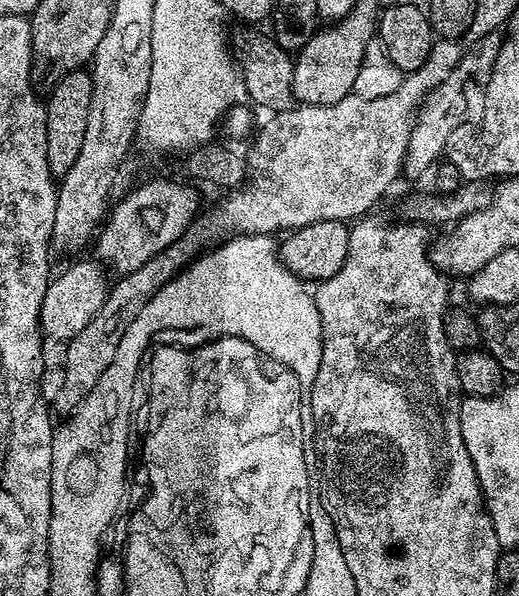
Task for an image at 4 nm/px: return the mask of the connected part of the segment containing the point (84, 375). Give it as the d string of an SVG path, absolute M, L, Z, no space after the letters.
M436 39L429 50L429 58L425 58L425 62L416 72L406 73L401 86L397 86L397 90L385 98L361 98L352 94L341 98L341 102L333 102L333 106L299 104L286 108L283 112L268 115L268 120L260 128L258 125L250 141L251 149L245 152L247 179L238 188L228 191L224 195L227 197L216 208L209 209L207 213L204 211L192 220L191 227L177 242L161 250L161 254L149 258L145 266L120 275L119 281L110 285L104 305L93 316L93 320L79 334L67 341L68 353L62 366L65 386L61 386L61 394L57 394L53 401L54 415L66 418L77 406L81 406L81 402L85 402L93 386L99 384L101 374L105 374L109 362L113 362L113 354L117 354L121 334L128 332L129 322L133 322L133 318L141 314L143 307L151 301L156 292L160 292L174 276L183 271L188 262L194 260L208 246L214 246L238 235L266 236L276 234L275 232L283 234L288 230L313 226L313 222L355 222L366 217L370 213L367 211L390 190L391 183L401 176L412 123L422 109L427 95L438 84L445 82L449 74L453 74L457 62L464 54L464 49L458 48L459 46L453 40Z

